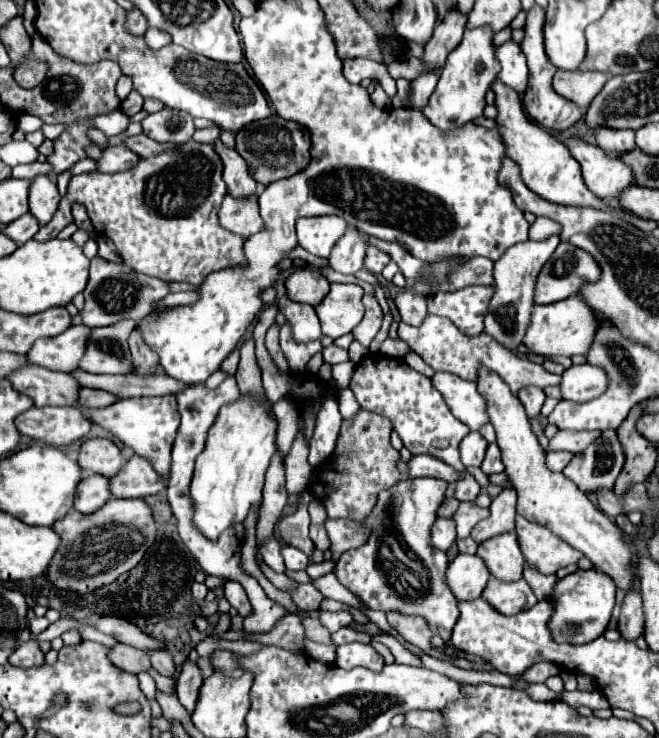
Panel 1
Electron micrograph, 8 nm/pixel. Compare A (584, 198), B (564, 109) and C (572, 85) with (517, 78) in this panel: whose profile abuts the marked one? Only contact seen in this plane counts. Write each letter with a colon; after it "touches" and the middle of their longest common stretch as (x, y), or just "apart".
A: touches (508, 86)
B: touches (527, 67)
C: apart

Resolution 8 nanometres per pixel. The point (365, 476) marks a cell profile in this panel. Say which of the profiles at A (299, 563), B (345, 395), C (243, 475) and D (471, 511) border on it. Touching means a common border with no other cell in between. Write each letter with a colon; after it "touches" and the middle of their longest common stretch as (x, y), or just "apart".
A: apart
B: touches (353, 417)
C: apart
D: apart

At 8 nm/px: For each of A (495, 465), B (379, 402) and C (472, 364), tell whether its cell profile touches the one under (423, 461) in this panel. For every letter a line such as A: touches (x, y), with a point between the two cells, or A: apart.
A: apart
B: touches (442, 461)
C: apart

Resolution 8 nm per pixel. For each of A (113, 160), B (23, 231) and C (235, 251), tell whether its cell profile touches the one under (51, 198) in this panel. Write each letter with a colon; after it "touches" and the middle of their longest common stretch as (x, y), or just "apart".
A: apart
B: touches (35, 218)
C: touches (53, 214)

